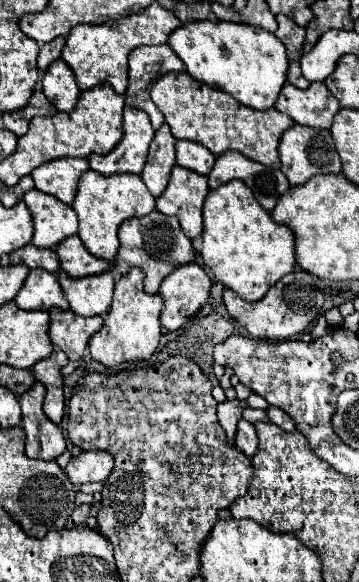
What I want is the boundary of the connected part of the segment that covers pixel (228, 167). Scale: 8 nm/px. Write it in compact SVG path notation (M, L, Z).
M239 152L221 154L215 160L215 166L209 172L207 180L209 180L211 190L225 184L225 182L229 182L229 180L245 182L253 190L255 200L267 212L271 212L275 208L279 196L283 196L283 192L289 190L289 186L291 186L281 170L261 166L261 164L241 156Z

